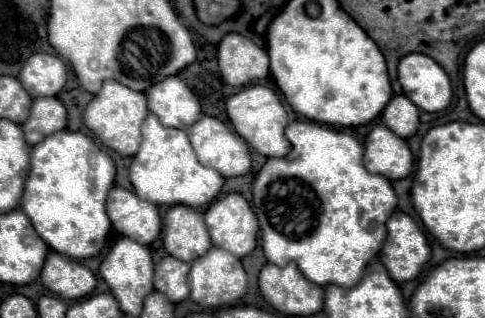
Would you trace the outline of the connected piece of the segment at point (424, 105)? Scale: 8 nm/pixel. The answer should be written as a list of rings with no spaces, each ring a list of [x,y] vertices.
[[[410,53],[402,57],[398,63],[398,81],[404,89],[404,95],[422,111],[442,111],[450,103],[450,79],[428,55]]]

